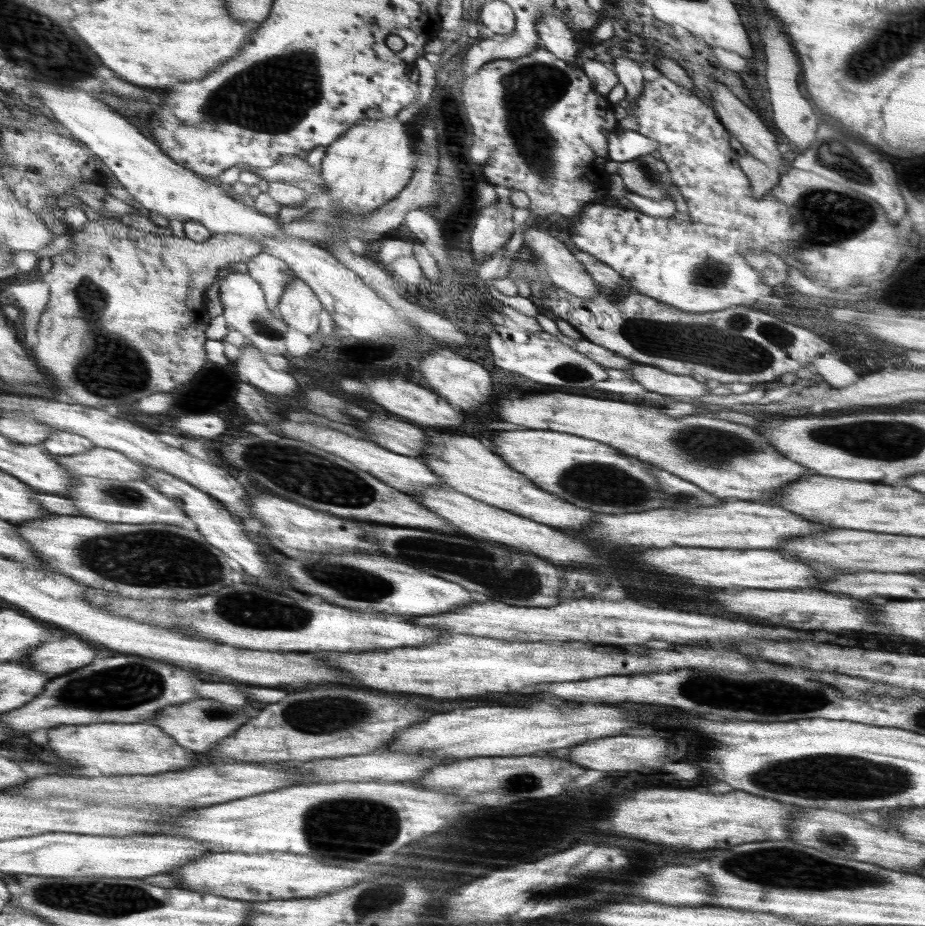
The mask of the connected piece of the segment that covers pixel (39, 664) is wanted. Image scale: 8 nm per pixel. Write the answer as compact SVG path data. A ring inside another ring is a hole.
M76 638L54 640L36 648L34 656L28 658L33 668L54 676L68 674L70 670L88 667L96 660L96 650Z

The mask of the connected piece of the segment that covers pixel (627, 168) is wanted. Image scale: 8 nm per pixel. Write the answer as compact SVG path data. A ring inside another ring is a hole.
M643 154L628 162L620 162L618 173L624 180L628 190L646 198L654 198L656 202L672 200L670 188L674 183L666 163Z

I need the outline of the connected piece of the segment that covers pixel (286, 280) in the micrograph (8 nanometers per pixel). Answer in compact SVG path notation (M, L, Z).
M260 252L256 256L248 259L246 264L252 278L254 278L258 284L261 284L265 294L266 304L271 311L274 310L280 302L285 288L288 287L293 280L298 280L293 269L286 264L286 261L278 256Z

